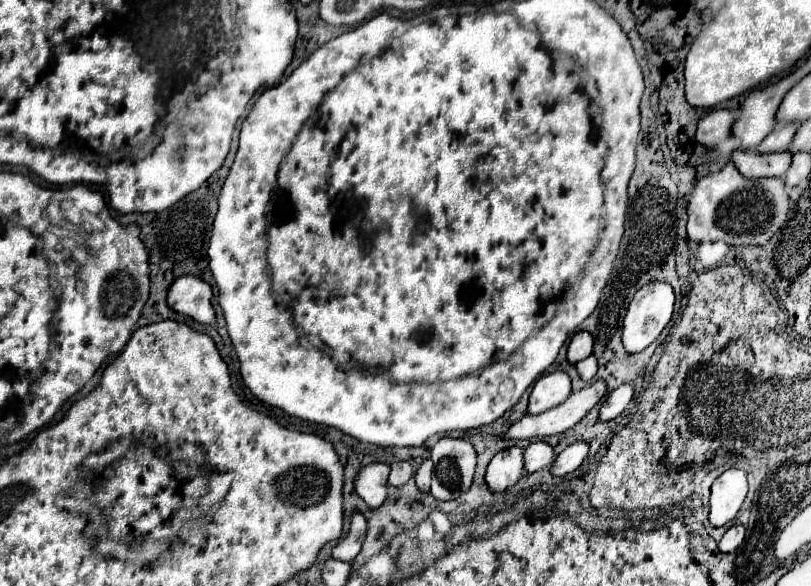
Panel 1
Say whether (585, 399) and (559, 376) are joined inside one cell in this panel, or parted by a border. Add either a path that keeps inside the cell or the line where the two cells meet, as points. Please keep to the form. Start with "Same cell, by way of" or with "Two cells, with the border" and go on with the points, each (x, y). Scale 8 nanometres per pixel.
Two cells, with the border (526, 414), (535, 416), (553, 409), (553, 407), (564, 403), (572, 391)

